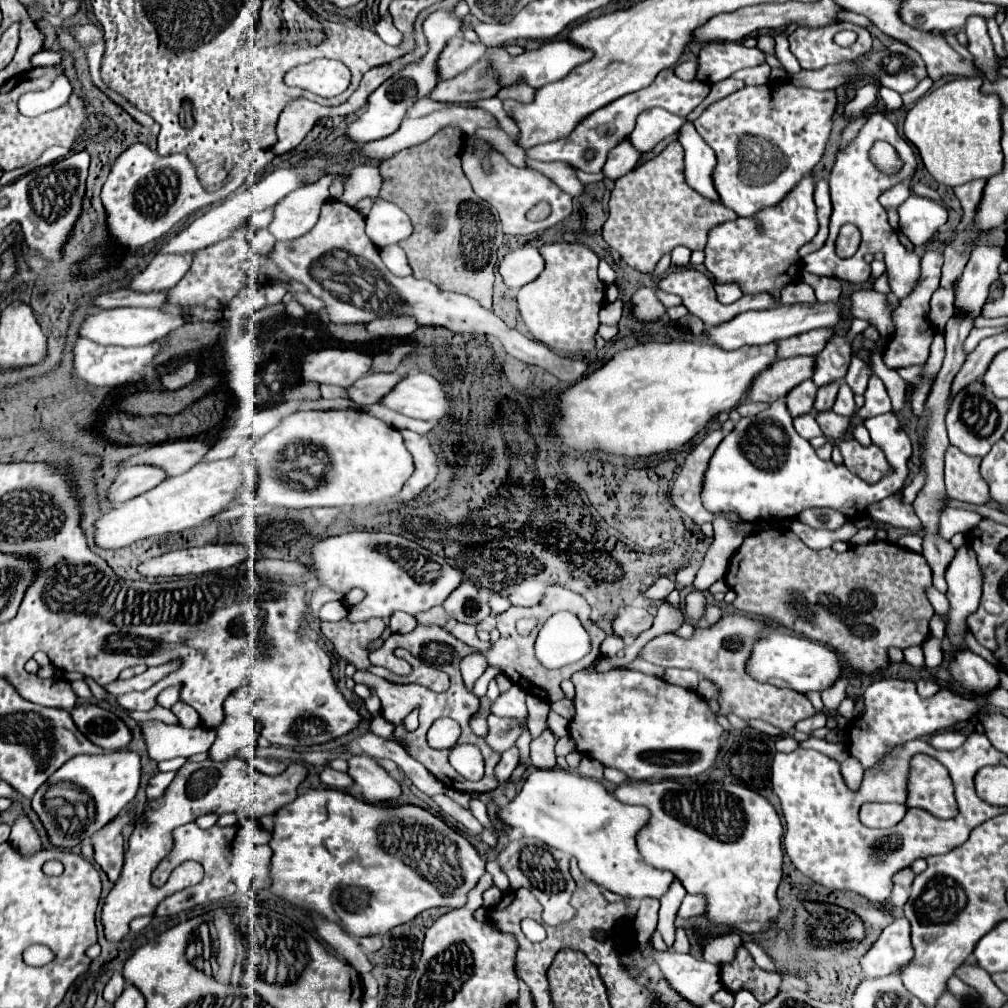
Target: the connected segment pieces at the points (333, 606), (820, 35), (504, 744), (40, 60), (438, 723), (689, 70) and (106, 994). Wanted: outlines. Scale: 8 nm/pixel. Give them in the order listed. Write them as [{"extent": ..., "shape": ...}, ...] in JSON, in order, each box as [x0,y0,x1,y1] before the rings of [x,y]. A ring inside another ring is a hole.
[{"extent":[319,602,349,622],"shape":[[[327,602],[323,604],[321,612],[319,612],[319,620],[327,620],[327,622],[337,622],[343,620],[349,612],[349,606],[345,606],[343,602]]]},{"extent":[789,22,871,70],"shape":[[[839,22],[825,28],[801,26],[789,36],[789,50],[799,60],[803,70],[819,70],[829,64],[841,64],[855,60],[871,50],[871,32],[851,22]],[[841,30],[853,30],[859,34],[857,42],[849,48],[841,48],[833,42],[833,36]]]},{"extent":[485,714,521,754],"shape":[[[489,714],[487,722],[489,722],[489,734],[485,736],[485,742],[499,754],[509,750],[521,734],[521,728],[517,728],[515,720],[499,718],[495,714]]]},{"extent":[31,50,61,66],"shape":[[[41,50],[31,58],[33,66],[51,66],[51,64],[59,64],[61,62],[61,54],[53,52],[53,50]]]},{"extent":[427,718,460,749],"shape":[[[450,718],[437,719],[427,733],[429,746],[434,749],[449,749],[455,746],[457,736],[460,736],[459,724]]]},{"extent":[675,60,697,80],"shape":[[[691,60],[691,62],[683,62],[675,68],[675,74],[681,78],[681,80],[695,80],[697,76],[697,62]]]},{"extent":[103,974,125,1002],"shape":[[[115,974],[107,984],[105,984],[105,990],[103,990],[103,998],[107,1000],[107,1002],[115,1002],[119,996],[121,996],[121,992],[123,992],[123,988],[125,988],[125,978],[121,976],[121,974]]]}]

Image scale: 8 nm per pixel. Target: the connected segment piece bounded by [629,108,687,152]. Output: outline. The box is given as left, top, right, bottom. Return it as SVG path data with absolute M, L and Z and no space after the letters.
M651 108L639 114L637 126L629 138L639 152L647 152L653 150L663 138L675 134L677 128L681 128L685 122L687 120L683 116L671 114L663 108Z

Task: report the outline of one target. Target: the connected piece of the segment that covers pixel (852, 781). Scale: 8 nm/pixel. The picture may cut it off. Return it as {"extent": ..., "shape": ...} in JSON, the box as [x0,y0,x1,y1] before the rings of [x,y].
{"extent":[841,758,863,790],"shape":[[[847,758],[843,764],[841,764],[841,774],[843,774],[843,780],[847,784],[849,790],[857,790],[861,786],[861,780],[863,780],[863,768],[861,764],[855,760],[855,758]]]}

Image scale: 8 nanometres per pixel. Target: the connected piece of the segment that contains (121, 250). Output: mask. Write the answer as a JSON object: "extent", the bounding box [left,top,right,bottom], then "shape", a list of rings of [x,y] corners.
{"extent":[75,144,223,278],"shape":[[[133,144],[117,158],[101,190],[101,202],[107,214],[105,222],[109,230],[109,242],[95,246],[85,258],[81,258],[77,262],[75,276],[91,278],[109,266],[123,264],[127,260],[125,252],[135,252],[159,240],[193,212],[219,202],[221,196],[223,194],[211,194],[201,186],[187,156],[173,154],[163,158],[145,144]]]}

